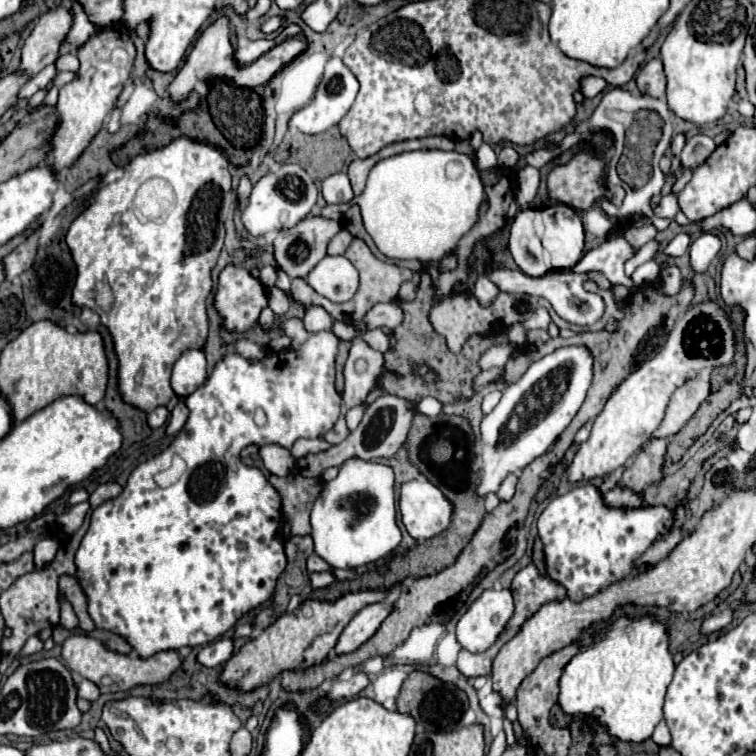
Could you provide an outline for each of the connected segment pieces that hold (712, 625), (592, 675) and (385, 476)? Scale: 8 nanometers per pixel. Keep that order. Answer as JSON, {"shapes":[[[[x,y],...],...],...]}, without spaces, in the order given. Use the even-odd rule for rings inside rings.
{"shapes":[[[[724,609],[718,615],[706,617],[702,627],[700,627],[700,635],[710,635],[710,633],[716,633],[716,631],[724,629],[732,621],[732,615],[734,615],[734,609]]],[[[622,613],[604,629],[592,631],[592,645],[576,653],[562,669],[558,681],[558,705],[562,713],[594,717],[594,711],[602,709],[596,723],[612,737],[626,743],[646,741],[662,721],[666,687],[674,675],[674,661],[668,645],[668,627],[652,613],[642,613],[640,617]]],[[[350,459],[340,467],[336,479],[328,481],[312,509],[312,539],[314,553],[332,567],[352,569],[390,555],[402,535],[396,525],[396,495],[394,471],[376,461]],[[364,499],[368,513],[356,511],[356,501]]]]}

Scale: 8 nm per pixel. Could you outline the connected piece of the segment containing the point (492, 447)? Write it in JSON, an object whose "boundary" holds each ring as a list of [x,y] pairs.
{"boundary":[[[566,345],[532,363],[516,383],[504,389],[500,403],[480,425],[484,449],[480,451],[482,469],[478,471],[478,495],[486,497],[488,493],[496,493],[508,473],[514,471],[520,475],[530,461],[550,449],[578,413],[592,383],[592,365],[594,357],[588,347]]]}

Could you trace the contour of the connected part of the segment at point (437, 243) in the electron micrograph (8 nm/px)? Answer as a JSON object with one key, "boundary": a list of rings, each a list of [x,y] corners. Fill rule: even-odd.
{"boundary":[[[428,149],[378,161],[356,203],[362,209],[368,235],[386,257],[432,263],[448,255],[458,239],[472,229],[484,197],[482,181],[468,155]]]}

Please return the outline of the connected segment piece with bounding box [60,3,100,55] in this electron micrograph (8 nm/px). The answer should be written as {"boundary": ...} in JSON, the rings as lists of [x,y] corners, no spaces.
{"boundary":[[[78,3],[72,5],[72,11],[74,11],[74,25],[72,25],[72,31],[68,33],[62,49],[60,49],[60,55],[70,53],[72,49],[76,49],[76,47],[80,47],[82,43],[86,43],[86,41],[90,39],[90,35],[94,35],[94,33],[100,31],[96,25],[92,25],[92,23],[88,21],[86,13],[82,11],[82,7],[80,7]]]}

